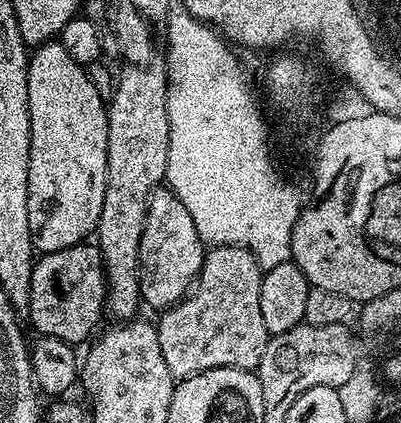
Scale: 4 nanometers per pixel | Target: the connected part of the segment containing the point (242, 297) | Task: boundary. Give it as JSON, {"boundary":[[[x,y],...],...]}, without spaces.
{"boundary":[[[218,245],[206,252],[205,261],[201,264],[201,273],[197,276],[193,288],[177,304],[164,310],[158,316],[161,318],[156,318],[155,321],[159,351],[163,351],[167,371],[171,371],[174,379],[184,379],[219,367],[256,370],[271,336],[263,323],[263,311],[259,308],[262,276],[261,265],[246,246]]]}

